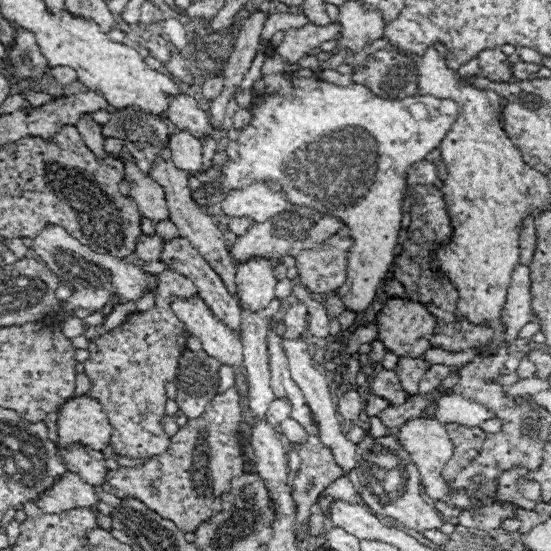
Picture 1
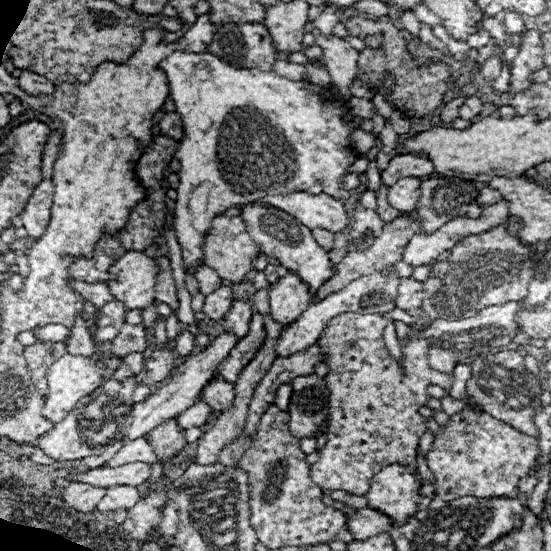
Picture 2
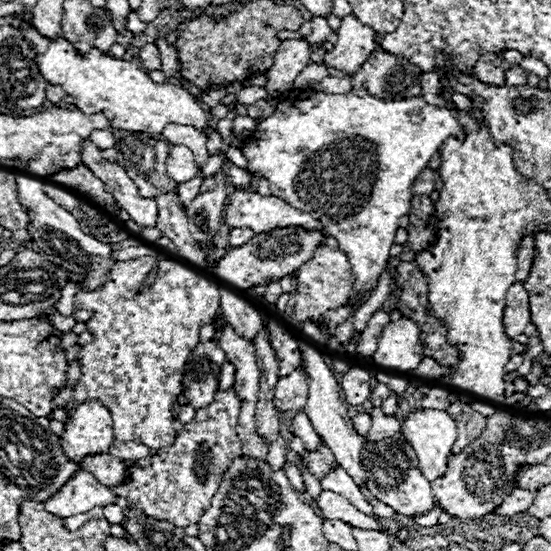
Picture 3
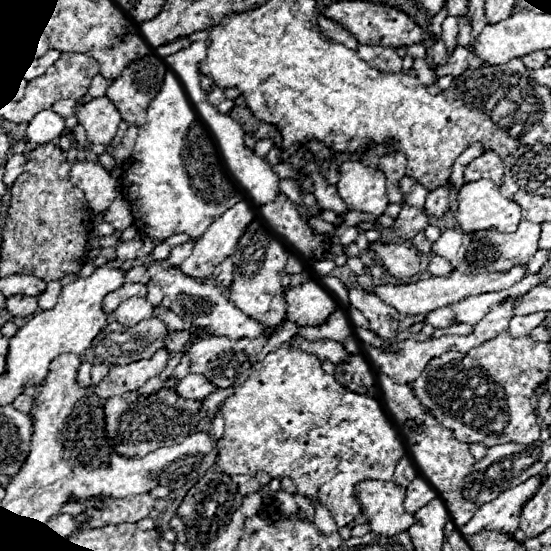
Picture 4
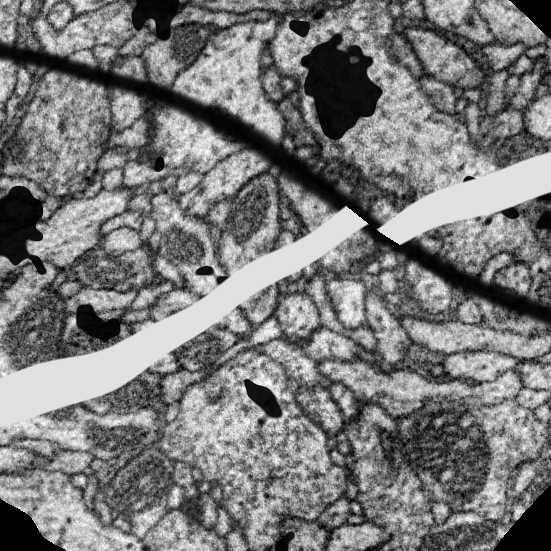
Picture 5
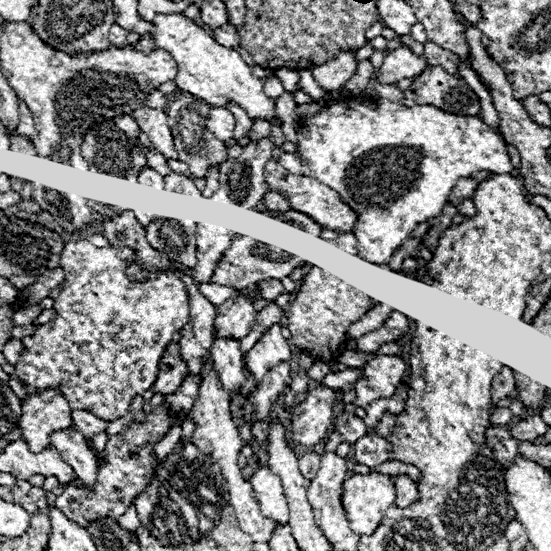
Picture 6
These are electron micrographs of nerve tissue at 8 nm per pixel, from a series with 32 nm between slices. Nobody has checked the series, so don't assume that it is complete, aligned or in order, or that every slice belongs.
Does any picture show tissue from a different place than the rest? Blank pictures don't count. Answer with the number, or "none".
none

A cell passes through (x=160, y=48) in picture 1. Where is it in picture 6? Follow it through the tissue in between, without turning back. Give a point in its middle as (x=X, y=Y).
(x=213, y=12)

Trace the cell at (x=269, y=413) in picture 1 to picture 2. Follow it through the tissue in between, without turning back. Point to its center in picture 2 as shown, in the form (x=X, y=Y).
(x=218, y=395)

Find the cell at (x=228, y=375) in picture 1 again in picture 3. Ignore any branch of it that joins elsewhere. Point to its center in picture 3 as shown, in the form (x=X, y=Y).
(x=227, y=376)

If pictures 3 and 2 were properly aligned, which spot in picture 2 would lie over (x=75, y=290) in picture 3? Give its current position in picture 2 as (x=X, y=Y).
(x=456, y=373)

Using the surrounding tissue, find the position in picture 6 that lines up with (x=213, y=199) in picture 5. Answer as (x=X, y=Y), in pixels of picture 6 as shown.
(x=282, y=190)

